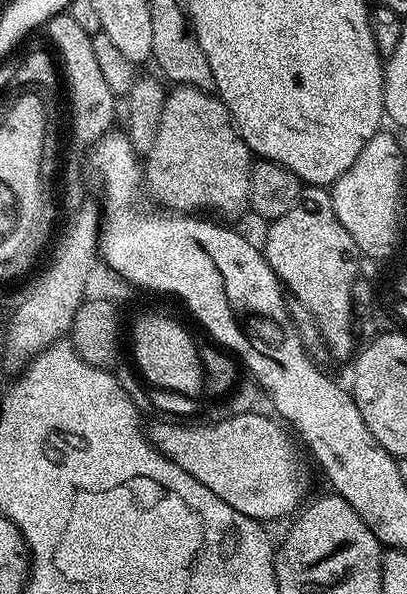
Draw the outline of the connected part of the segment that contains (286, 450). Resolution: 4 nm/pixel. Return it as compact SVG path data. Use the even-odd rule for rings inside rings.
M265 414L223 416L220 422L208 426L174 426L174 421L161 421L165 422L153 423L151 430L149 426L152 444L185 468L193 480L201 480L209 492L221 496L229 508L272 524L286 514L294 515L304 505L311 474L299 455L296 439L282 421Z

